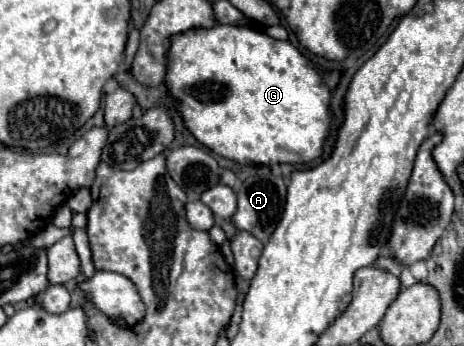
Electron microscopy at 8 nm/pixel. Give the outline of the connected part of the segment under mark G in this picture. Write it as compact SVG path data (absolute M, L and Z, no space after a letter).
M216 25L212 29L192 29L188 33L180 33L172 37L172 49L168 55L168 73L166 73L166 87L170 93L176 93L180 97L180 115L184 119L184 125L192 131L192 135L212 149L214 153L232 159L240 165L272 165L272 163L292 163L292 165L306 165L314 159L318 159L324 153L324 143L330 135L330 123L332 123L332 111L330 111L330 89L322 81L322 75L312 67L310 59L306 59L290 41L278 41L268 37L266 33L254 31L250 27L236 27L236 25Z

